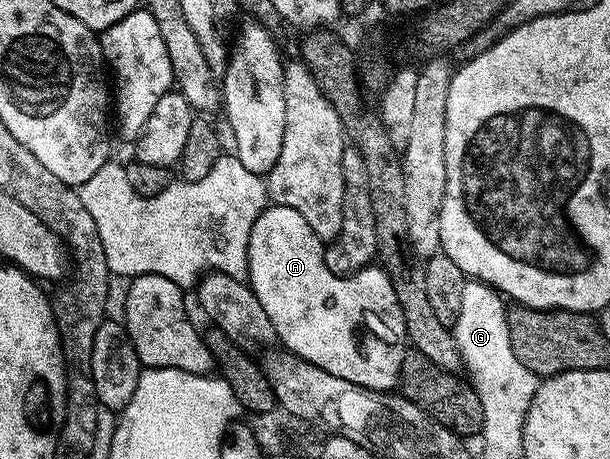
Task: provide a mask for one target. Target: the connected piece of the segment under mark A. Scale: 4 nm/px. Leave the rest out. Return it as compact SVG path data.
M269 205L258 217L258 221L254 223L254 229L250 233L247 282L250 284L253 293L258 297L262 309L266 309L266 317L270 317L270 323L274 325L276 330L276 339L279 342L284 342L282 347L285 352L291 352L302 357L308 363L318 365L318 369L326 369L326 373L334 373L334 377L342 377L342 381L354 381L354 385L365 387L371 391L392 391L400 382L402 361L410 350L402 305L398 303L398 293L394 291L392 279L380 265L364 267L357 275L343 276L330 273L330 269L324 260L325 250L325 244L314 233L314 229L310 229L310 225L306 225L306 217L302 217L302 213L298 213L289 207Z

